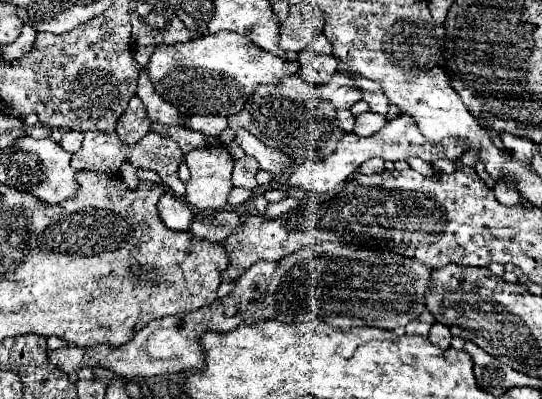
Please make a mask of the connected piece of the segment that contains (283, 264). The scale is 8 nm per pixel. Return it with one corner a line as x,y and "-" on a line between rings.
321,242
299,248
295,254
277,262
255,262
243,276
237,278
233,292
225,298
219,298
195,312
153,320
139,330
131,342
117,350
111,350
109,346
71,346
49,352
49,360
63,372
101,364
125,378
181,374
205,368
205,354
199,350
199,338
203,332
233,330
239,324
261,322
263,318
275,318
285,324
319,320
339,330
357,326
393,330
397,326
407,326
425,310
423,298
427,294
431,270
433,268
395,252
357,244

